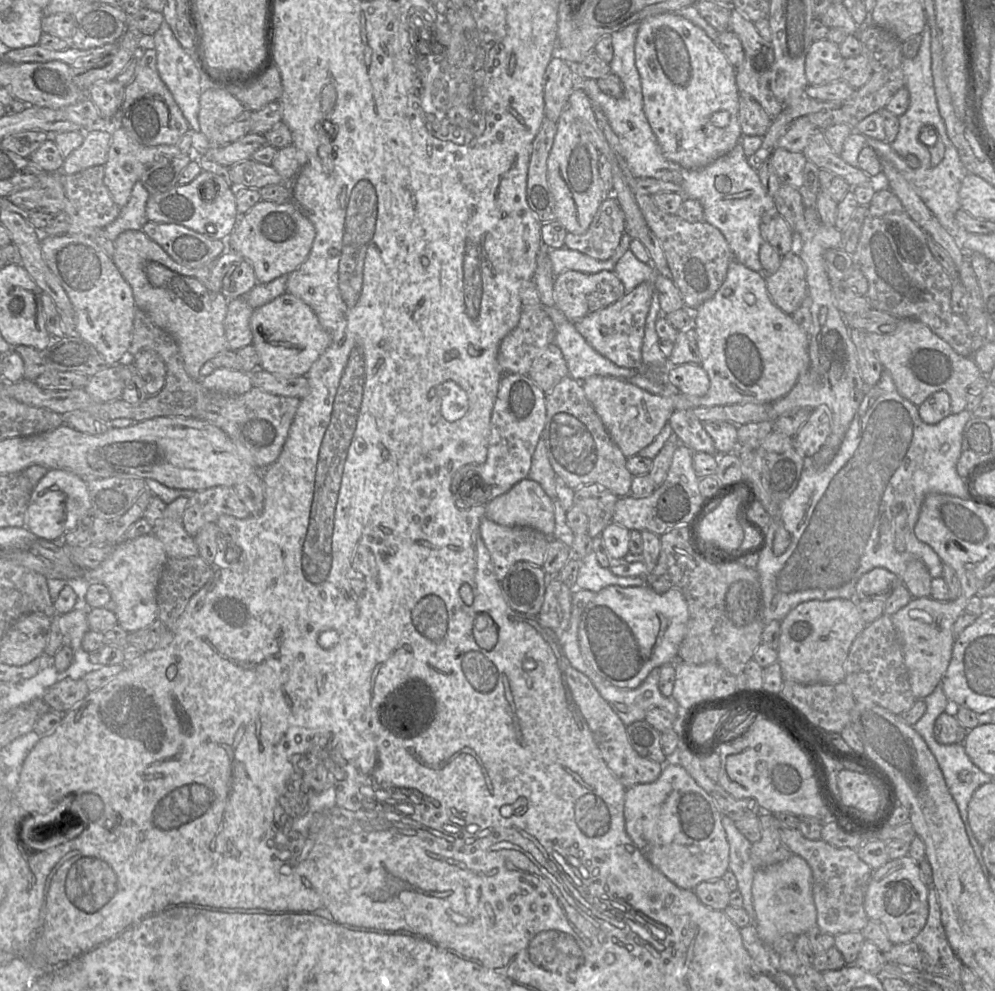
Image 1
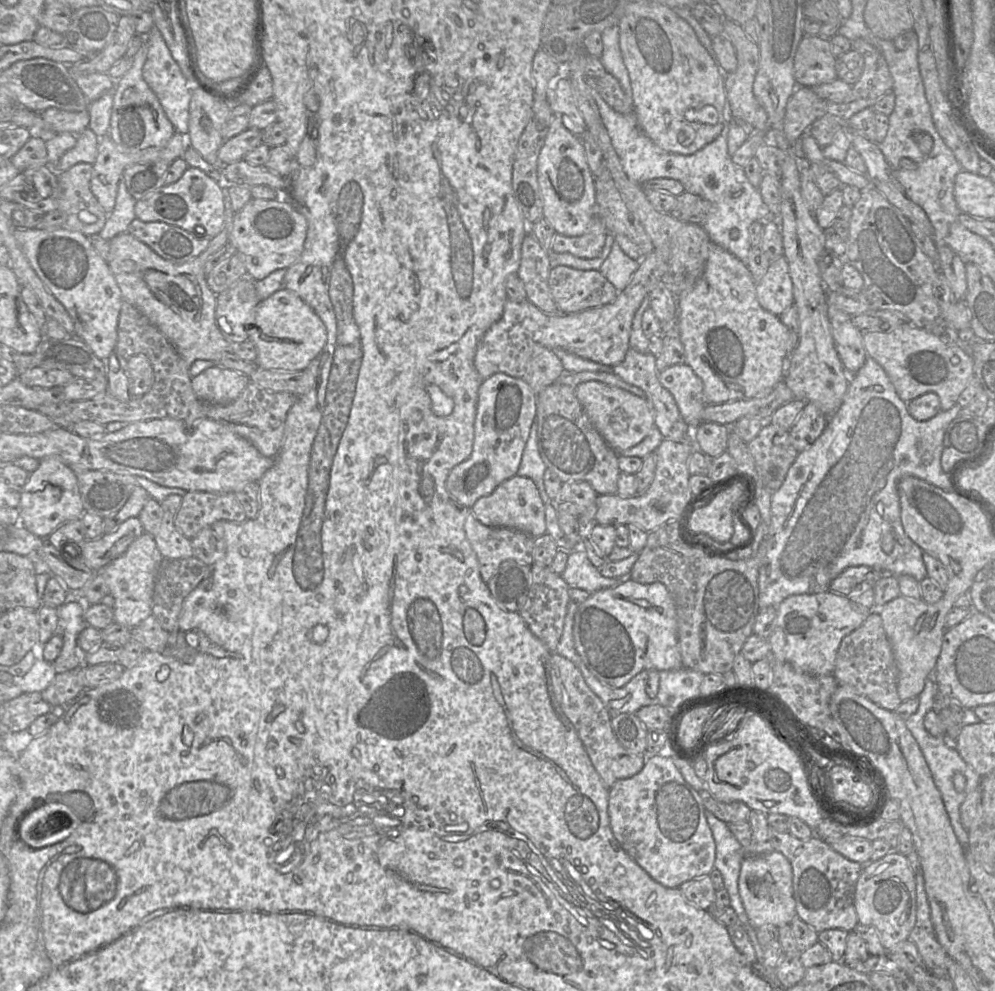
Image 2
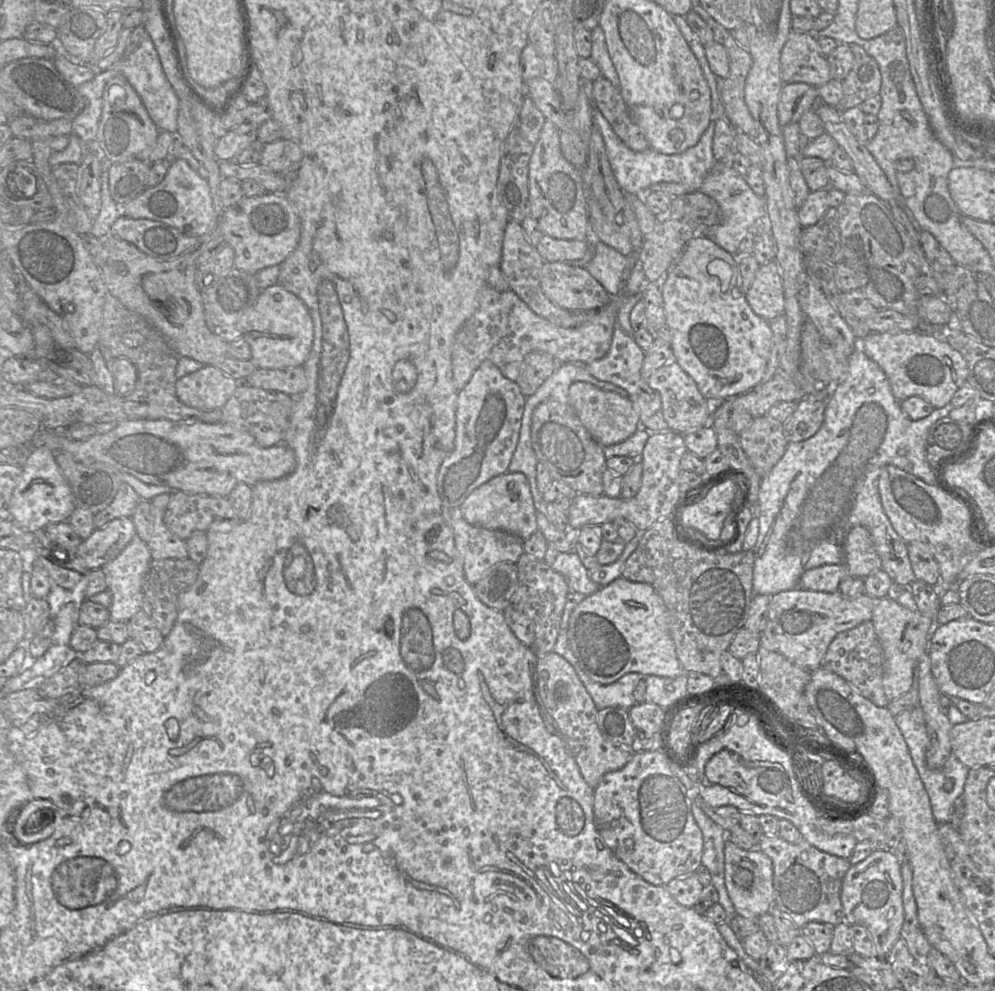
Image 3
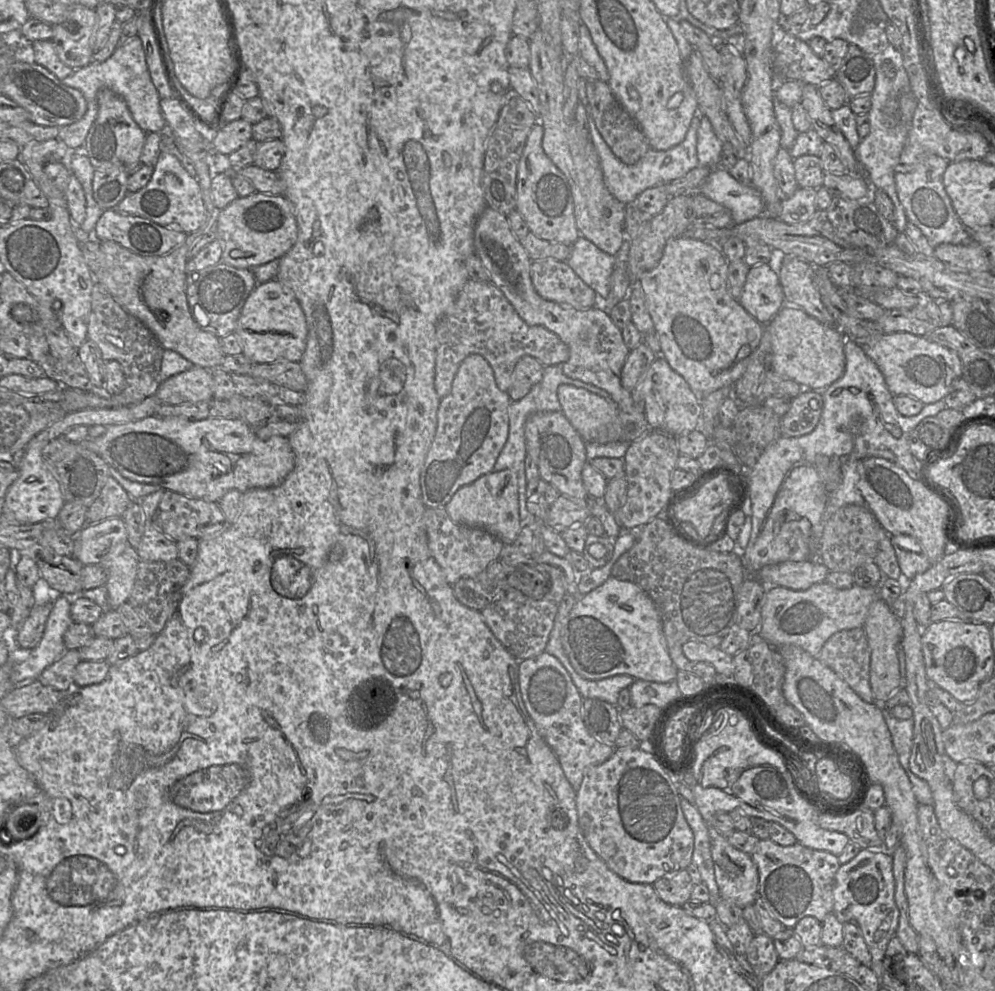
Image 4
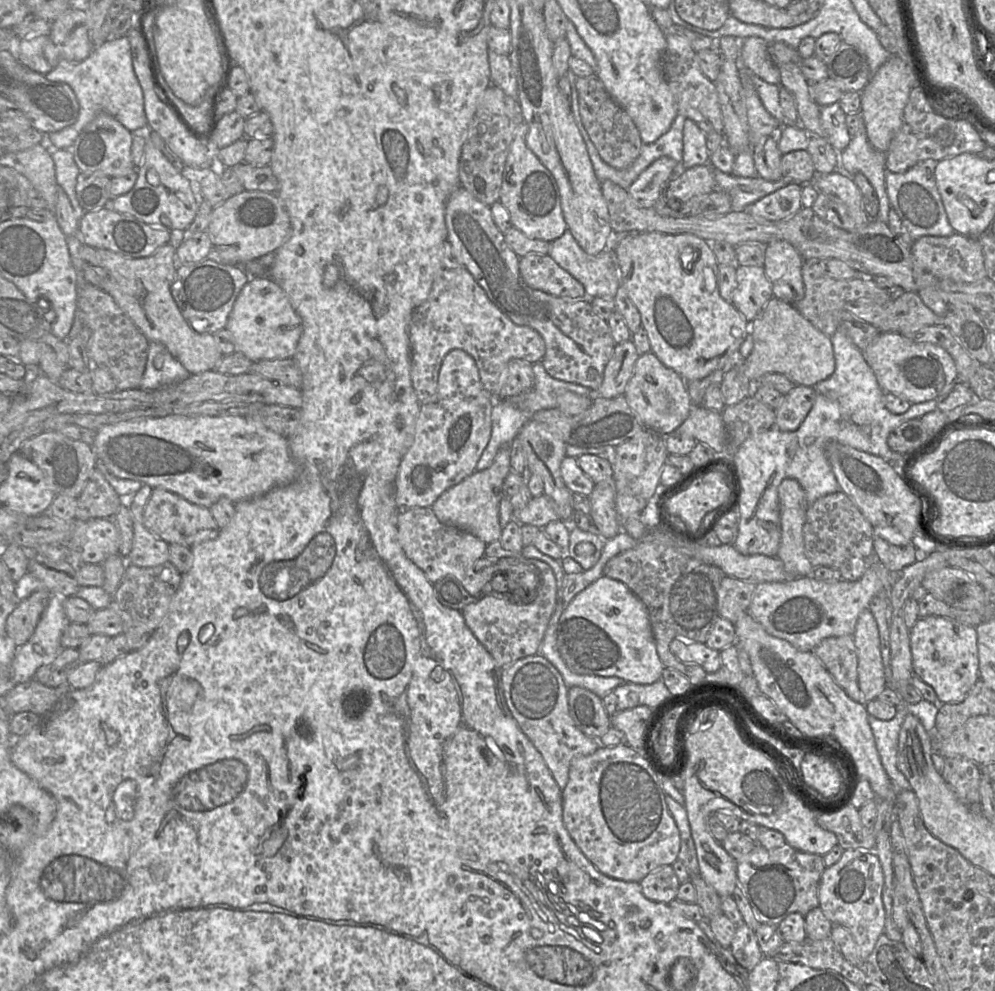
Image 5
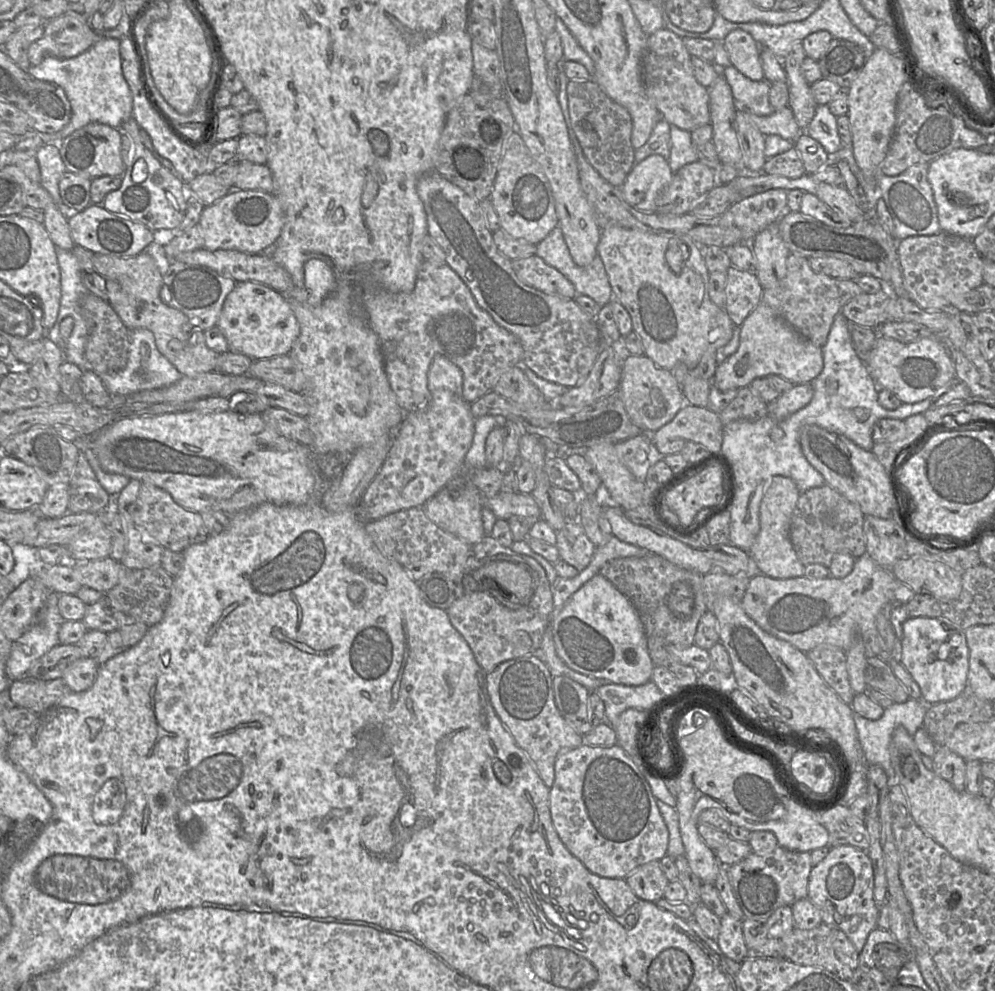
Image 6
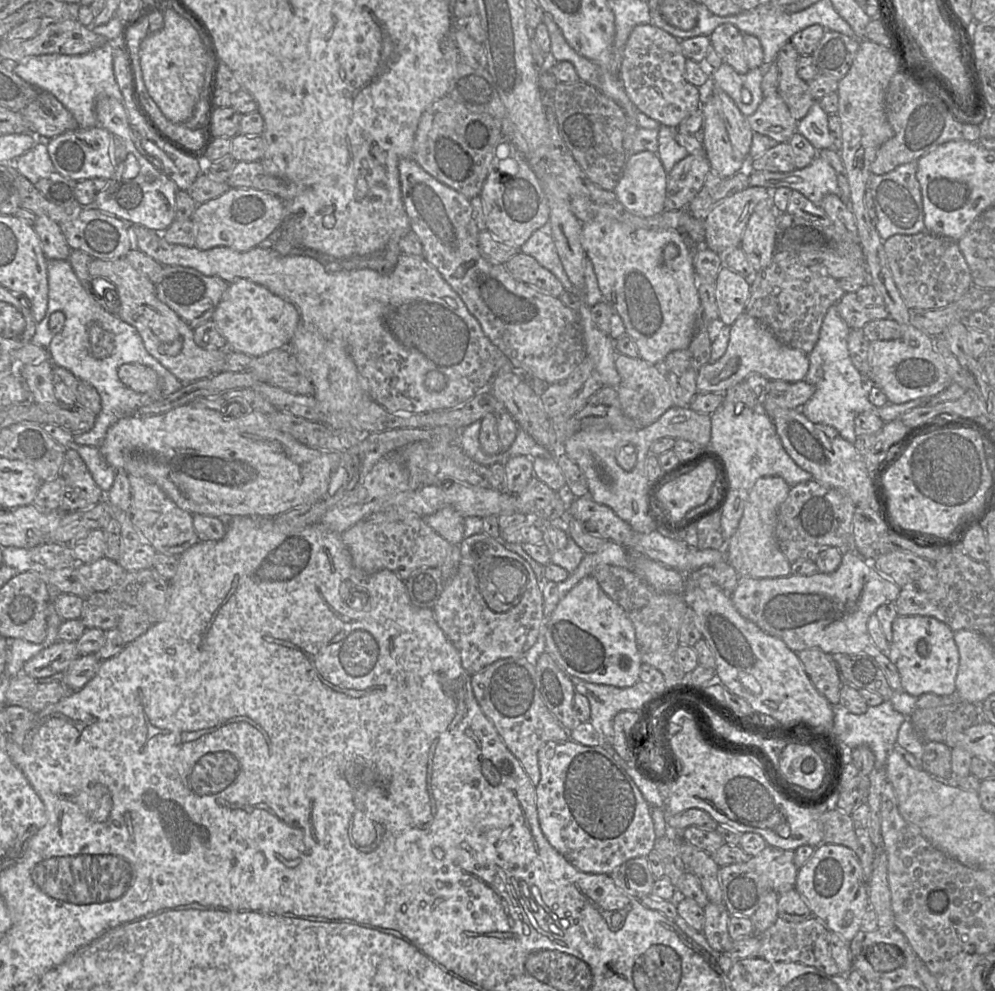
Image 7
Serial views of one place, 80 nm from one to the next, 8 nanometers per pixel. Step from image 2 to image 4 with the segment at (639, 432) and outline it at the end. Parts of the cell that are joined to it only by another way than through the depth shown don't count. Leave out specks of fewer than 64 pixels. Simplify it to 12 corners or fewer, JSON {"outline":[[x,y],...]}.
{"outline":[[559,386],[561,411],[587,443],[620,410],[615,401]]}

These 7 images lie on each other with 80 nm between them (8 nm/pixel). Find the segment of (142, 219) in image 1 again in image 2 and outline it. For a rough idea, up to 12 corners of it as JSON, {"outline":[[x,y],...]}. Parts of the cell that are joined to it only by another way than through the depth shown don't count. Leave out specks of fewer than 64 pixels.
{"outline":[[120,179],[115,207],[99,235],[110,241],[136,219],[136,202]]}

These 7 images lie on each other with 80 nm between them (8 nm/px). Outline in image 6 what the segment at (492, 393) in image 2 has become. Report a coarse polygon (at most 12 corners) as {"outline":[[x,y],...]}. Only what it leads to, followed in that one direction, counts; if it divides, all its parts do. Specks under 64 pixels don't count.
{"outline":[[436,357],[355,506],[422,507],[464,471],[476,418],[461,369]]}

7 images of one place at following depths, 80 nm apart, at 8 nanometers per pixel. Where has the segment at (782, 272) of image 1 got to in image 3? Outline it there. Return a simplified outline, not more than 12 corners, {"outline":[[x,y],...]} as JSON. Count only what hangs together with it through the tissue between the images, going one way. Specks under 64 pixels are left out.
{"outline":[[778,263],[760,266],[745,296],[768,321],[784,314]]}

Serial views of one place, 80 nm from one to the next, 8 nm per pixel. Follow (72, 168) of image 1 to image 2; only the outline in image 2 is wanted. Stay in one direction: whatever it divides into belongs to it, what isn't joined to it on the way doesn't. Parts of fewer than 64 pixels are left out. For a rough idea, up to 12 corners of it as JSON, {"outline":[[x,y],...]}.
{"outline":[[87,128],[55,164],[61,173],[78,163],[93,164],[101,138]]}

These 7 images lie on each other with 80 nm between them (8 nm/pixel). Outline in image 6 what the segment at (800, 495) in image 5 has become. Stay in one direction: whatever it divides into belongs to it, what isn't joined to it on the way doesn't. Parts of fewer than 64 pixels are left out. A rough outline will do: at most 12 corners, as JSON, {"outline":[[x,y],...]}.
{"outline":[[771,478],[747,551],[760,574],[804,576],[790,540],[800,491]]}

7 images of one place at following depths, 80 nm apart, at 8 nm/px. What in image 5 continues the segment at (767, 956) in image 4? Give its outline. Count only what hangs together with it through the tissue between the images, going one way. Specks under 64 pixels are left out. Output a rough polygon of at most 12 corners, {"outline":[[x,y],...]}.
{"outline":[[736,925],[729,950],[750,971],[766,956],[754,930]]}

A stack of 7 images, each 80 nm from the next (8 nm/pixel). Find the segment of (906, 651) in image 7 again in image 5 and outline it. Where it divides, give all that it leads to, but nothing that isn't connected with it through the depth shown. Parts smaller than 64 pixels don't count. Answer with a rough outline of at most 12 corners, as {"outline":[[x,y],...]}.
{"outline":[[944,617],[910,629],[914,674],[942,703],[979,680],[976,627]]}

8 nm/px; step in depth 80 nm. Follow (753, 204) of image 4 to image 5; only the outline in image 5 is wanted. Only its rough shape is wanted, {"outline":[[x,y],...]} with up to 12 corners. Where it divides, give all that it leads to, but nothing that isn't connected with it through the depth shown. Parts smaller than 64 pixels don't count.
{"outline":[[714,170],[715,189],[727,193],[731,210],[788,185],[758,175],[736,177]]}

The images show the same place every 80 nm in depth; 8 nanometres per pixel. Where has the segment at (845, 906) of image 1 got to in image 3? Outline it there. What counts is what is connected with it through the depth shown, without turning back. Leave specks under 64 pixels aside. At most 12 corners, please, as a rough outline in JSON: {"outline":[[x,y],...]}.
{"outline":[[762,836],[773,908],[798,928],[845,923],[848,859]]}

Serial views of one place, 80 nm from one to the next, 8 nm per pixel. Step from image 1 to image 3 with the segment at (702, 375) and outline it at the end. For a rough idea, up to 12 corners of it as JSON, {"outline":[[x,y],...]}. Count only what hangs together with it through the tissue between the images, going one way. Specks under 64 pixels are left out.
{"outline":[[677,362],[646,381],[670,430],[709,424],[712,402]]}

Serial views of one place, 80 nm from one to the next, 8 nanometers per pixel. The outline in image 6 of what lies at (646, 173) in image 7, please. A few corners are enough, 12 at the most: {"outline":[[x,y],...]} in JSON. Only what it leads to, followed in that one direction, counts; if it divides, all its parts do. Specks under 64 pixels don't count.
{"outline":[[651,155],[634,164],[620,186],[641,211],[656,202],[673,172]]}

